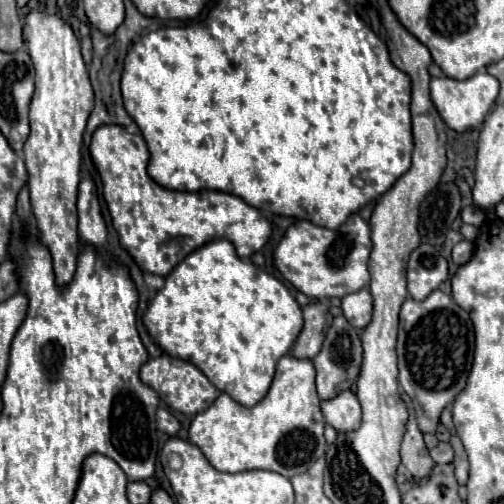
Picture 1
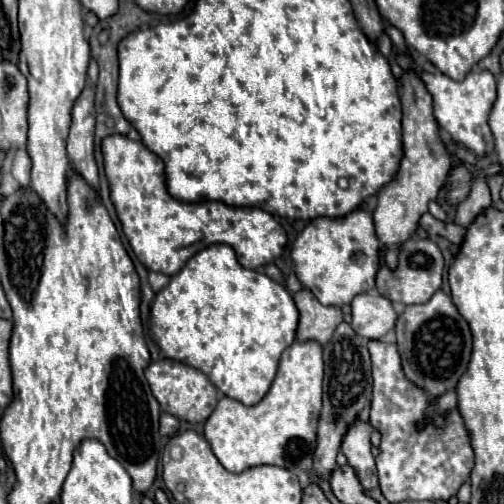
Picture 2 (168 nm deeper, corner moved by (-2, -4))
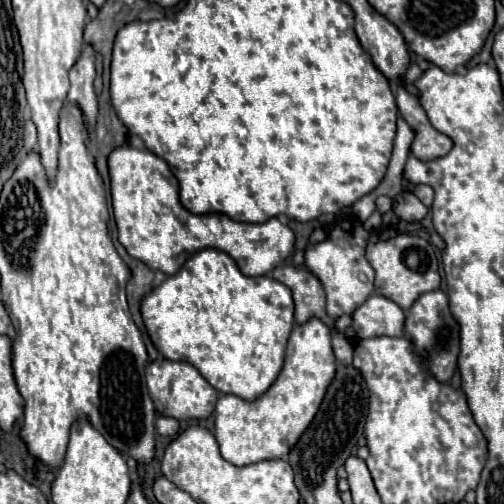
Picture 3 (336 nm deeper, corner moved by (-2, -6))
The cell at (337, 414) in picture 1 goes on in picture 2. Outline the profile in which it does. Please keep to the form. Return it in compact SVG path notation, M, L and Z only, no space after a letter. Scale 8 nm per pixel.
M355 419L351 429L347 429L347 433L343 437L343 445L341 445L341 451L345 453L349 465L353 465L357 469L361 485L367 491L379 487L375 457L371 455L371 433L373 431L375 429L371 423Z

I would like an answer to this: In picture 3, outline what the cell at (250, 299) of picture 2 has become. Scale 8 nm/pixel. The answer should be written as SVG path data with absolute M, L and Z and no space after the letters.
M201 249L193 253L175 275L167 277L143 297L141 315L151 341L163 357L171 361L189 361L217 391L253 401L271 387L283 367L287 339L293 329L293 299L283 283L265 275L247 277L227 253L219 249Z

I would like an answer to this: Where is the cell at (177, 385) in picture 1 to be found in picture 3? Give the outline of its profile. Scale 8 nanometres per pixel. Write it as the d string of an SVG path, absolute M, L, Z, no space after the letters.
M159 357L147 365L147 387L155 403L155 409L173 419L207 419L217 403L217 391L205 381L205 377L187 361L169 361Z

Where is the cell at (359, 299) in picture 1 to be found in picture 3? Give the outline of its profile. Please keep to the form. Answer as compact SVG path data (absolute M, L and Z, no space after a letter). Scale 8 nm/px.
M371 295L355 313L353 313L353 331L359 339L373 335L399 337L405 335L405 313L403 309L387 297Z

